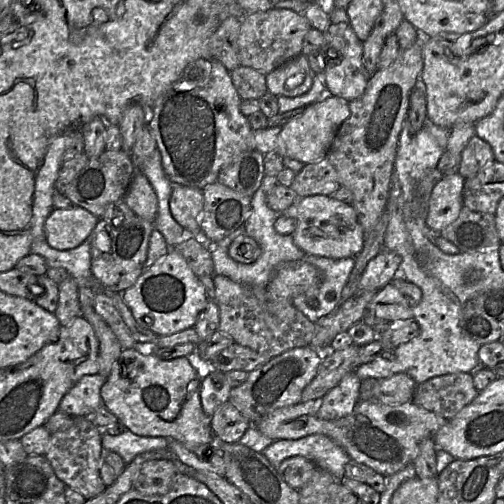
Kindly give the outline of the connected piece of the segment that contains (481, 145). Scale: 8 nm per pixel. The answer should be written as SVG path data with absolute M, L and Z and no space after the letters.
M475 135L469 140L468 144L461 152L458 173L465 179L472 178L484 167L495 161L491 146Z

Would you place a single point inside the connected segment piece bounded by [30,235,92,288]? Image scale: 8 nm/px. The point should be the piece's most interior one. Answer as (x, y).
(77, 262)

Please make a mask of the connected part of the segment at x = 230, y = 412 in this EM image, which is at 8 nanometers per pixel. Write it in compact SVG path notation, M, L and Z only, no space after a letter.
M226 401L212 415L210 421L213 434L227 443L239 442L252 425L230 401Z

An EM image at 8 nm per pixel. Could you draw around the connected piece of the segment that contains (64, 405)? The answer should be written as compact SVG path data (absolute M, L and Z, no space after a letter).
M99 373L83 376L62 398L59 410L73 417L92 417L103 406L100 390L105 380Z

